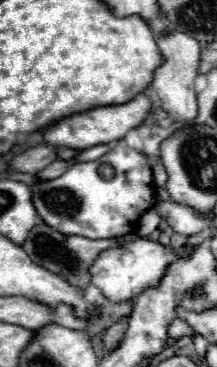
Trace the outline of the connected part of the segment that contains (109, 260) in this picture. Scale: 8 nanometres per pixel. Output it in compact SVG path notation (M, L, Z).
M151 239L121 241L117 247L105 249L99 253L99 257L95 259L95 263L89 269L91 285L99 287L101 293L109 301L129 301L133 297L137 297L145 287L153 287L153 283L157 283L157 279L161 279L161 271L165 271L165 267L173 259L177 259L177 255L181 255L183 251L187 251L187 249L169 253L167 247L163 247L159 241L151 241Z

